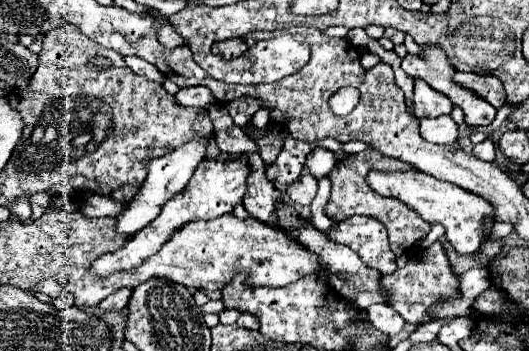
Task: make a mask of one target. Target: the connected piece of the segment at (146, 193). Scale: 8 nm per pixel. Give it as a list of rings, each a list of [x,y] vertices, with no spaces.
[[[193,139],[193,141],[177,147],[175,151],[171,151],[169,155],[165,155],[161,159],[145,161],[145,165],[149,169],[149,177],[147,177],[145,185],[139,187],[139,193],[133,197],[133,201],[117,217],[117,231],[125,233],[125,235],[135,235],[143,227],[147,227],[161,213],[161,207],[165,205],[165,201],[169,201],[169,197],[181,193],[187,187],[189,179],[193,177],[193,171],[205,159],[205,149],[207,149],[205,145],[207,143],[209,143],[209,139]]]

